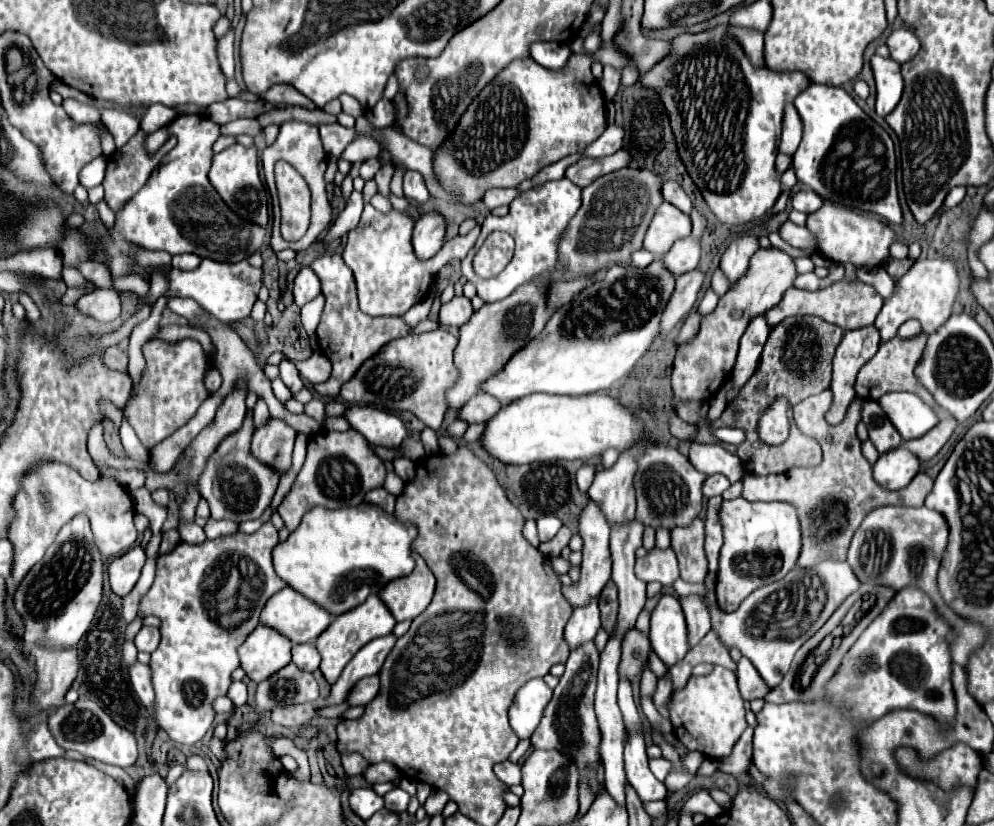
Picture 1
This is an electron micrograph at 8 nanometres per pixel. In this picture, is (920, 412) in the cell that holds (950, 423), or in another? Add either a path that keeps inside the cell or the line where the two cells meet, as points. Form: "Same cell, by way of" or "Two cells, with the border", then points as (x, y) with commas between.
Two cells, with the border (903, 441), (915, 440), (925, 436), (938, 424), (941, 416)

